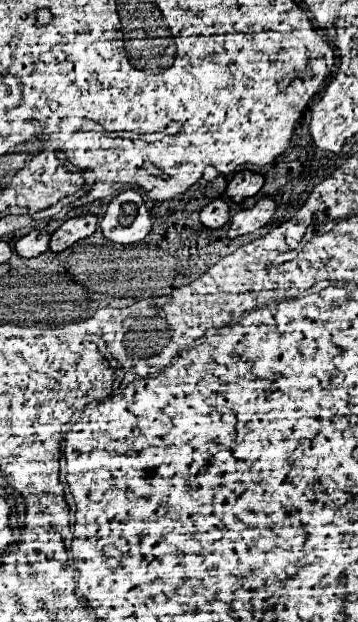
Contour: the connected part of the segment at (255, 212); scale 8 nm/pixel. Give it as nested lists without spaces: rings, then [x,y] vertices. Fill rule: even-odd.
[[[261,197],[253,207],[243,209],[241,213],[235,213],[231,217],[227,237],[247,235],[247,233],[253,233],[253,231],[269,225],[275,209],[277,209],[277,205],[275,205],[275,201],[271,197]]]

